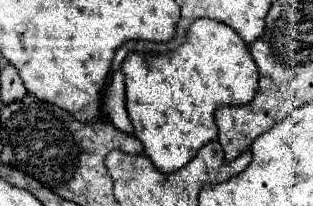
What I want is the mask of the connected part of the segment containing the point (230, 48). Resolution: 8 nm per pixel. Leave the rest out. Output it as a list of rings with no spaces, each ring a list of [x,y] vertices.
[[[195,19],[187,29],[185,41],[167,55],[149,55],[129,51],[121,71],[125,75],[125,95],[127,113],[135,127],[135,137],[143,143],[145,155],[155,163],[159,171],[171,173],[187,165],[197,151],[217,139],[217,125],[213,121],[213,111],[221,105],[245,105],[253,99],[257,91],[257,65],[249,53],[243,39],[225,23],[213,19]]]

